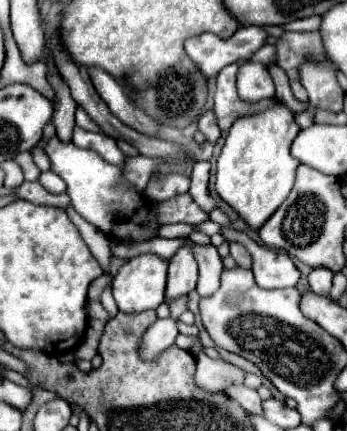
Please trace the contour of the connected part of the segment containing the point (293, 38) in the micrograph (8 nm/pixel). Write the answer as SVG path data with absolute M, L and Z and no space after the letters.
M284 32L274 44L274 48L276 48L276 64L288 74L294 96L306 102L306 90L300 84L298 66L304 62L308 54L326 58L320 32Z

